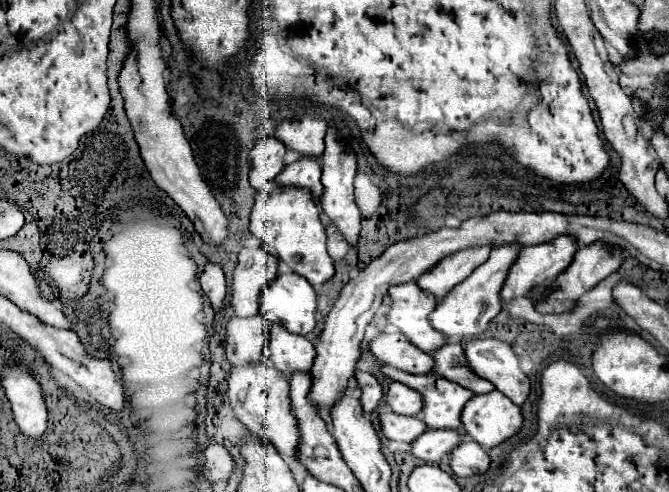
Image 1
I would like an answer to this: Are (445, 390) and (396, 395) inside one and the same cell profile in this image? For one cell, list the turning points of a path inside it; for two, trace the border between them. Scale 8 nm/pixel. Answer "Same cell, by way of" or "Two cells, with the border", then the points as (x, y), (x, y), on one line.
Two cells, with the border (390, 382), (404, 384), (421, 395), (422, 406), (419, 416)

